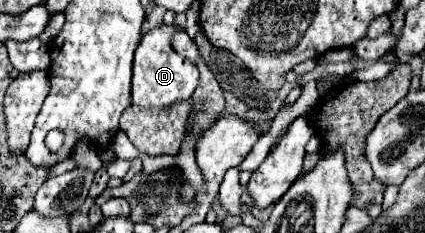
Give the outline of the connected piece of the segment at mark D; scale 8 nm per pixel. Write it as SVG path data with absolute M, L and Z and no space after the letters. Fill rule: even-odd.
M160 25L148 31L136 53L134 53L134 75L132 75L132 105L140 107L156 107L156 105L172 105L182 99L188 99L198 87L198 69L190 59L184 59L172 51L170 37L176 31L176 25Z

